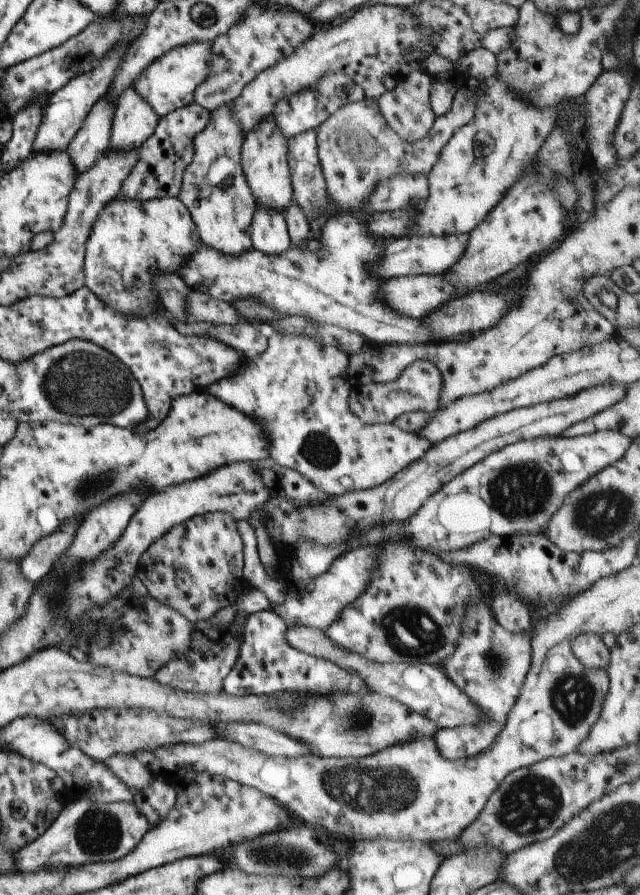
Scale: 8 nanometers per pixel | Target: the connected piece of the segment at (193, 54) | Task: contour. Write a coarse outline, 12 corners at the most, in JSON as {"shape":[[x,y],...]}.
{"shape":[[211,43],[158,56],[132,85],[158,117],[194,102]]}

